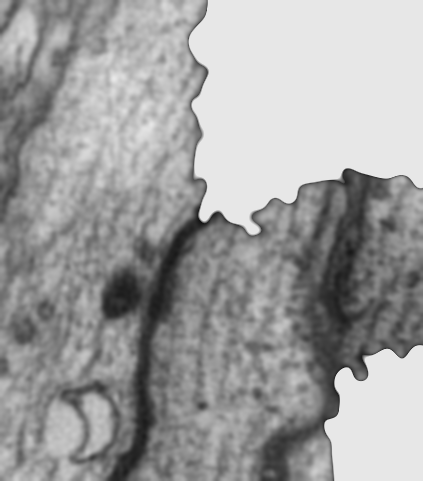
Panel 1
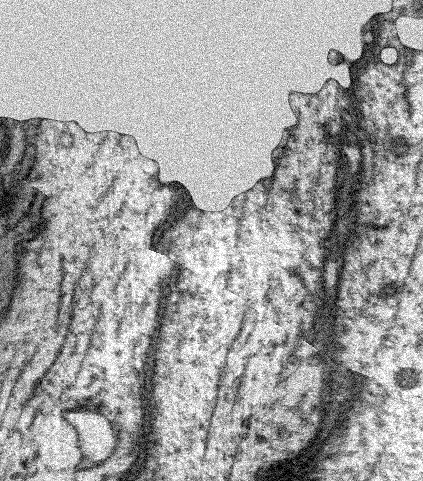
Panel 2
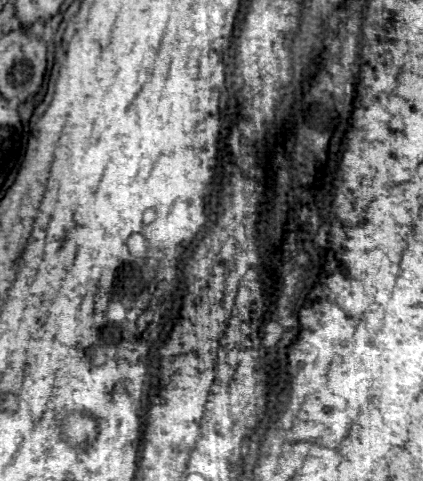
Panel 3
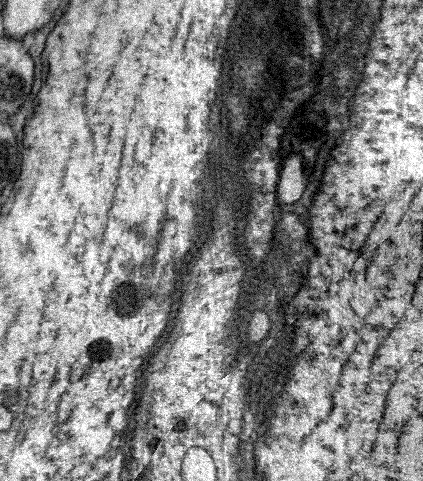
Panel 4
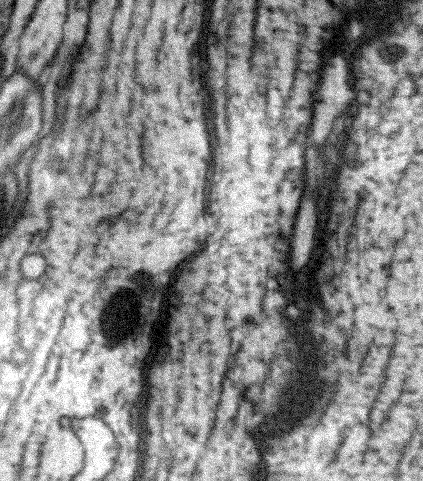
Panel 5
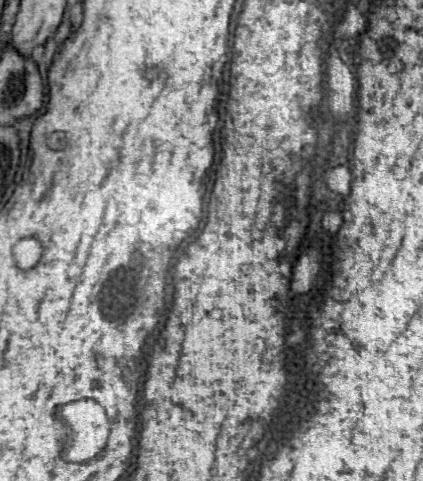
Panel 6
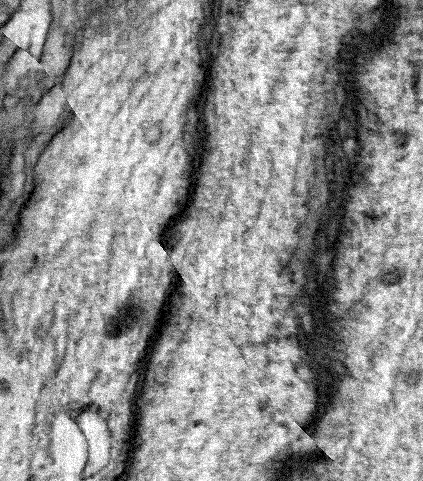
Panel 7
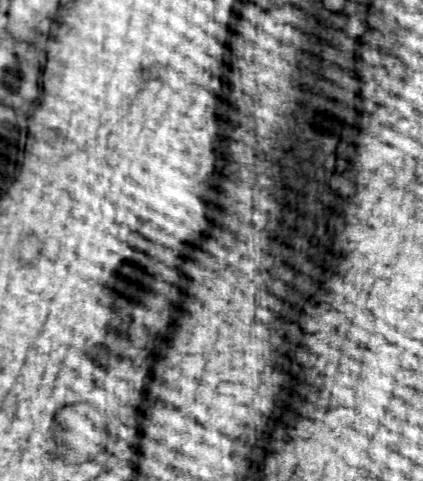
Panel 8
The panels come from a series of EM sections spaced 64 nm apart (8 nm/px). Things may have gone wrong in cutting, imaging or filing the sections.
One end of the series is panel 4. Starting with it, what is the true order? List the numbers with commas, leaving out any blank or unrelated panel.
4, 3, 8, 6, 5, 1, 7, 2

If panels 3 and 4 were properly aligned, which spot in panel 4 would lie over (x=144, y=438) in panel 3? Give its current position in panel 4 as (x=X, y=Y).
(x=128, y=438)

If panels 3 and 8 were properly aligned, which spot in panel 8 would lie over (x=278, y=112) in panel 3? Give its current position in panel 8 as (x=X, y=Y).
(x=282, y=121)

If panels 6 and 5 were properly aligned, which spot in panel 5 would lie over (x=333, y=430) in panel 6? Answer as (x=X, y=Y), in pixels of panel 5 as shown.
(x=330, y=411)

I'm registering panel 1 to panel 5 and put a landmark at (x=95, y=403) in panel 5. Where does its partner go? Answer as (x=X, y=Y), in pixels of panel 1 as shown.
(x=96, y=377)

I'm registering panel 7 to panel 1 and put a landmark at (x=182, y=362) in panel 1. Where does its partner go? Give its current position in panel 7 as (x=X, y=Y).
(x=183, y=379)

